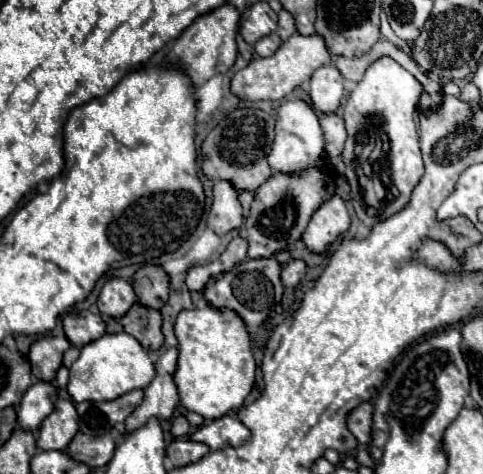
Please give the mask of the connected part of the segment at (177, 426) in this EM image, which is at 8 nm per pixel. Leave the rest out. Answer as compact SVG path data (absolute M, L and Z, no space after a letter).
M185 416L173 418L173 422L171 422L171 434L173 436L185 436L185 434L189 434L189 430L191 430L191 426L189 426Z

